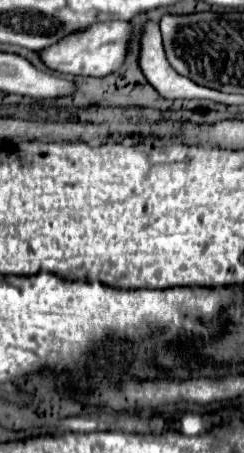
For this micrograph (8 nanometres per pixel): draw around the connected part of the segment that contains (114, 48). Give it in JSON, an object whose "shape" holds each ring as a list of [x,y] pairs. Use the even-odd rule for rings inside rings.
{"shape":[[[121,20],[93,24],[83,32],[73,32],[71,36],[65,36],[59,44],[51,44],[51,48],[43,48],[43,52],[37,54],[47,64],[47,68],[55,72],[73,74],[73,76],[107,76],[119,70],[119,66],[123,64],[129,32],[131,32],[129,24]]]}

